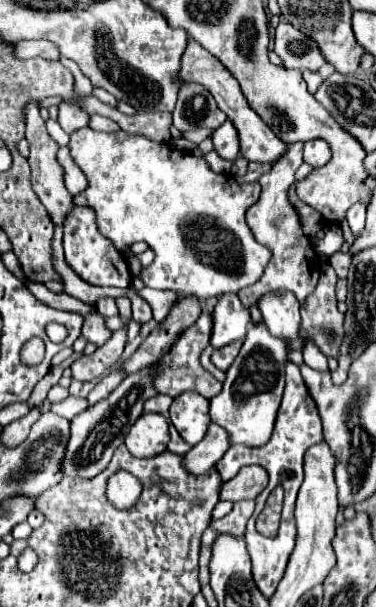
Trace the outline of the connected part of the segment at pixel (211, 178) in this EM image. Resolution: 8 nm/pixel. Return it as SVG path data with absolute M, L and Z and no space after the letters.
M81 128L69 142L73 160L85 172L89 186L75 196L75 202L95 210L97 228L109 238L121 254L135 242L147 242L155 250L157 260L157 290L173 290L181 296L197 296L199 300L239 292L255 284L269 258L271 250L259 244L245 222L245 212L259 200L259 184L237 184L233 176L215 174L205 160L193 154L173 150L169 144L153 142L141 134L103 134L91 128Z

